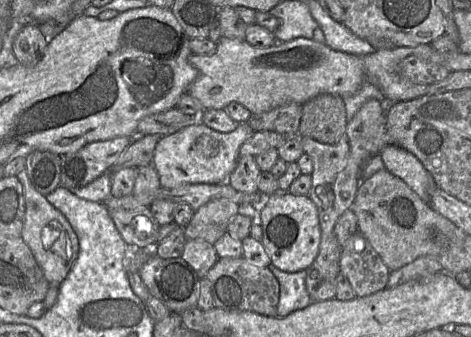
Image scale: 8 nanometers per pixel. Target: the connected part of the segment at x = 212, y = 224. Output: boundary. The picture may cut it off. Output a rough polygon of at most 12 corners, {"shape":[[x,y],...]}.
{"shape":[[227,198],[202,205],[185,227],[186,240],[212,245],[239,205]]}

